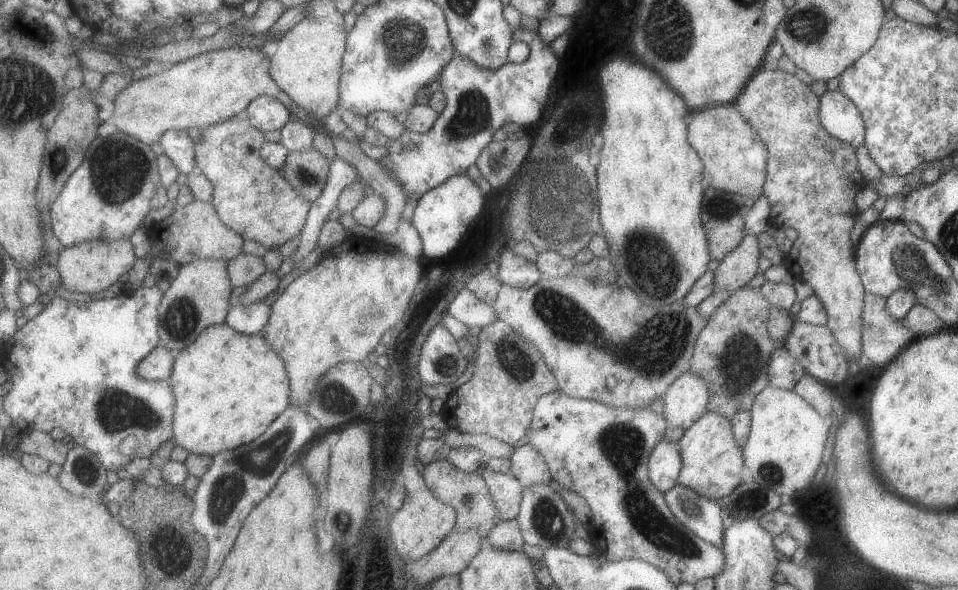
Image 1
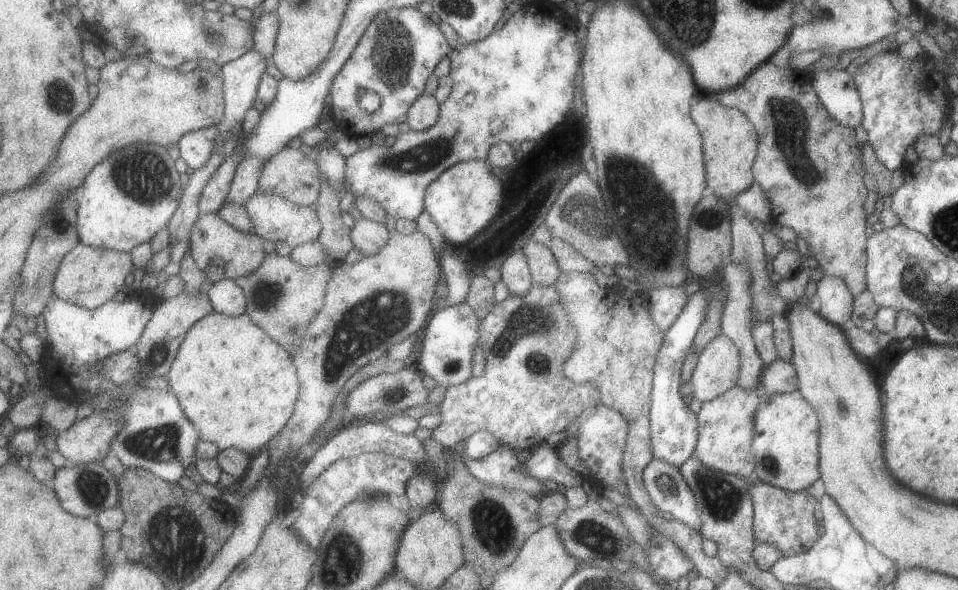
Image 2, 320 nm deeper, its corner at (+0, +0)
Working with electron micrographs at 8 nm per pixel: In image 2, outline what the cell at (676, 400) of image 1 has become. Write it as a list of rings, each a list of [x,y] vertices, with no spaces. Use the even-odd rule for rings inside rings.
[[[719,334],[708,342],[697,357],[689,383],[692,388],[690,397],[695,397],[701,403],[713,400],[727,390],[736,386],[737,370],[739,369],[739,354],[735,344],[725,336]]]

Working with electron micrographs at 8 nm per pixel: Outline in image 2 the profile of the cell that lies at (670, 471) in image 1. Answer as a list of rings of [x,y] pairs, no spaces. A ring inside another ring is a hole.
[[[702,286],[689,295],[689,302],[677,316],[677,320],[664,332],[663,342],[655,358],[652,373],[652,392],[650,395],[650,410],[648,414],[649,447],[652,458],[659,458],[669,466],[679,468],[694,452],[697,443],[698,424],[696,414],[689,410],[688,400],[678,392],[680,385],[680,369],[692,348],[692,342],[697,328],[703,324],[707,314],[707,296],[703,294]]]

